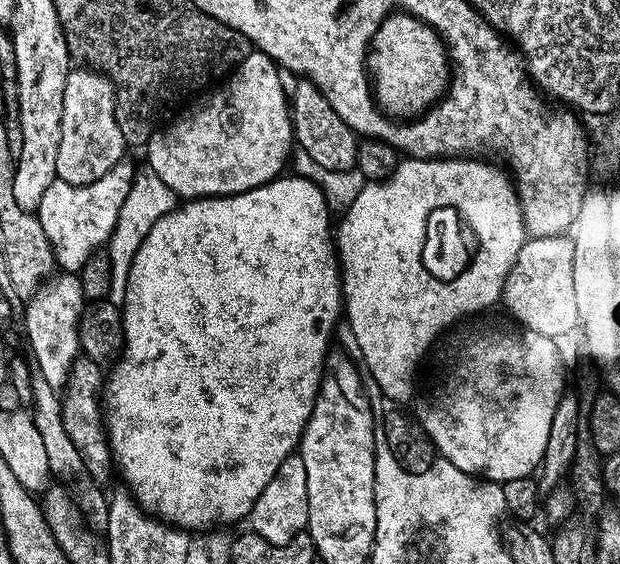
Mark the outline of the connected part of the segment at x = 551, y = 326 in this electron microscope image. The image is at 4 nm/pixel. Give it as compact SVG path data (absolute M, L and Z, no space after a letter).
M566 234L562 235L550 235L544 239L536 239L534 237L528 238L521 245L519 250L519 256L513 261L511 271L505 277L503 282L503 294L501 296L502 306L507 306L507 311L516 319L516 324L522 325L526 330L532 331L533 333L541 333L541 337L549 337L556 341L563 341L563 338L572 330L573 332L579 326L579 318L577 317L577 296L575 296L573 290L573 261L575 260L575 245L574 242Z

